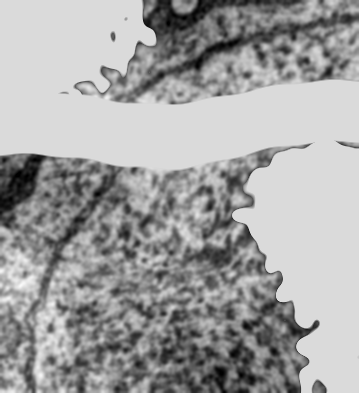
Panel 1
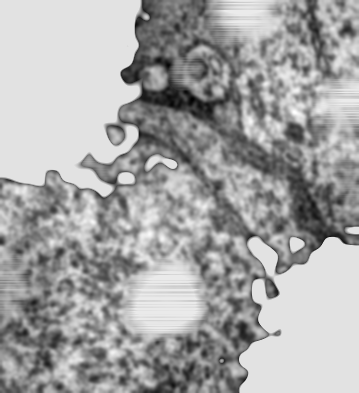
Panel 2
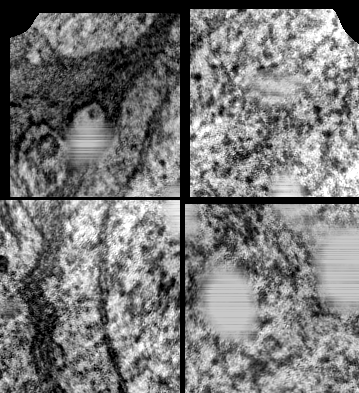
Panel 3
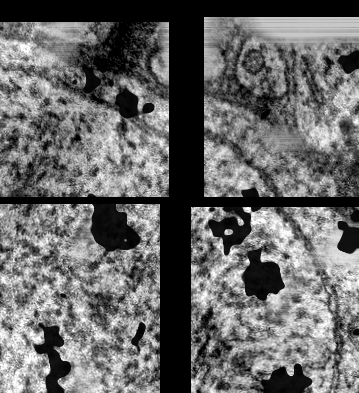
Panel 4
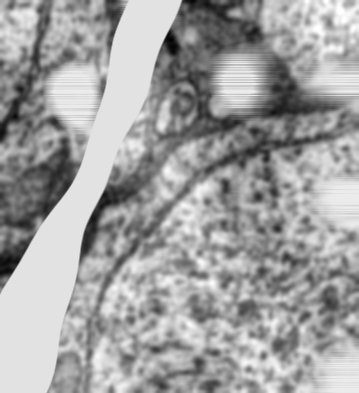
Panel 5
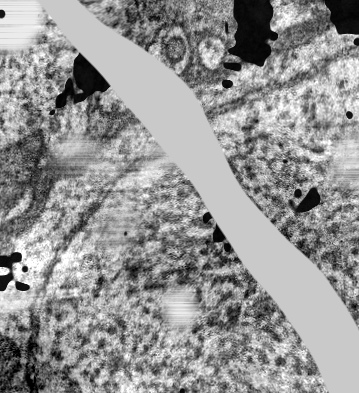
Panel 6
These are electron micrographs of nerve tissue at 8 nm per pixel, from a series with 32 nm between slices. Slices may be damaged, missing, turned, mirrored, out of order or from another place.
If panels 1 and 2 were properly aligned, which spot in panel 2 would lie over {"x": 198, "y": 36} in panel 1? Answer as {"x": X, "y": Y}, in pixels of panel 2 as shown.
{"x": 138, "y": 110}

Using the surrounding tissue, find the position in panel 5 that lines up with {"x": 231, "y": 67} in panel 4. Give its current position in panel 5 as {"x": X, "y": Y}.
{"x": 201, "y": 106}

